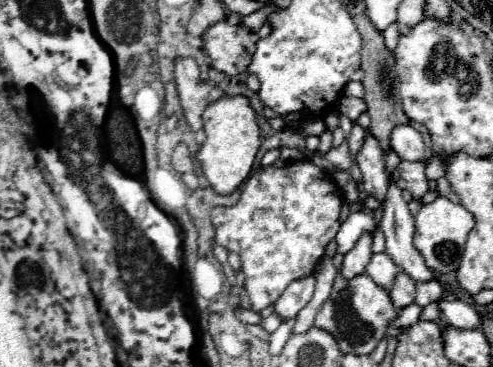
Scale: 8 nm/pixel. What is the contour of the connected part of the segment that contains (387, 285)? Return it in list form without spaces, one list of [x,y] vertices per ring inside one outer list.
[[[378,253],[372,255],[370,265],[366,267],[366,275],[372,277],[378,285],[382,285],[384,289],[392,289],[394,277],[396,277],[396,265],[392,265],[392,257],[388,257],[386,253]]]

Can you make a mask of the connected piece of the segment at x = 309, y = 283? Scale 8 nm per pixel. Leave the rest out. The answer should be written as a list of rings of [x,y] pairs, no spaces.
[[[312,275],[292,281],[288,285],[288,289],[284,289],[280,299],[274,303],[274,313],[278,313],[282,317],[282,321],[294,319],[298,315],[298,311],[304,309],[308,305],[308,301],[312,299],[314,285],[316,285],[316,281]]]

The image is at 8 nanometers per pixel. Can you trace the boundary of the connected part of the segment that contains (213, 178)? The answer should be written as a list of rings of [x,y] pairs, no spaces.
[[[234,95],[234,97],[222,97],[208,105],[204,111],[204,133],[206,143],[198,149],[198,161],[202,163],[202,171],[206,179],[210,181],[212,189],[220,195],[230,195],[236,191],[244,179],[250,175],[256,153],[260,149],[262,137],[260,137],[260,125],[256,111],[252,109],[248,97]]]

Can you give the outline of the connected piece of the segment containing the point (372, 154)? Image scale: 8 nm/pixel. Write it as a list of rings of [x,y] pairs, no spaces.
[[[366,131],[366,135],[364,135],[362,149],[358,151],[356,161],[358,161],[358,167],[360,167],[362,177],[364,177],[366,193],[384,201],[386,189],[388,189],[388,175],[384,169],[380,143],[376,141],[376,137],[370,131]]]

